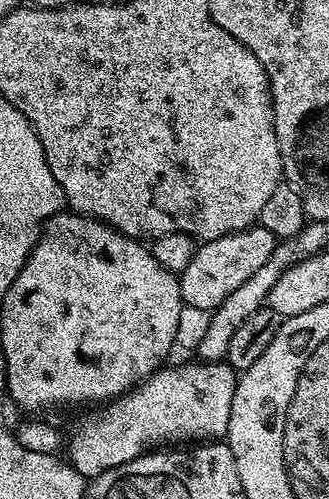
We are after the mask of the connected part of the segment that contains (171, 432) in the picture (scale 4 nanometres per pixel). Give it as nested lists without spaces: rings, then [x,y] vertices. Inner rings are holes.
[[[193,361],[183,366],[163,365],[151,378],[145,378],[127,394],[111,398],[97,408],[87,409],[90,410],[87,414],[80,415],[74,431],[68,434],[68,461],[76,468],[76,472],[89,480],[108,468],[128,464],[128,460],[136,460],[141,454],[149,454],[167,444],[205,444],[225,439],[228,420],[232,416],[232,396],[236,392],[238,374],[225,361]]]

